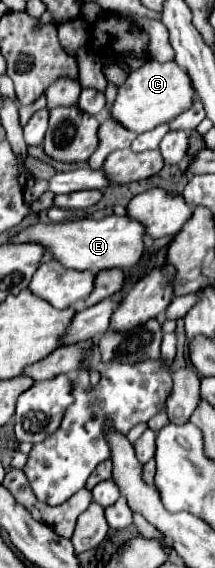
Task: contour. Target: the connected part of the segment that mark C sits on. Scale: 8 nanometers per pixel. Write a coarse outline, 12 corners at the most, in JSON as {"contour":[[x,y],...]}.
{"contour":[[150,60],[118,88],[110,116],[142,134],[196,92],[176,62]]}

